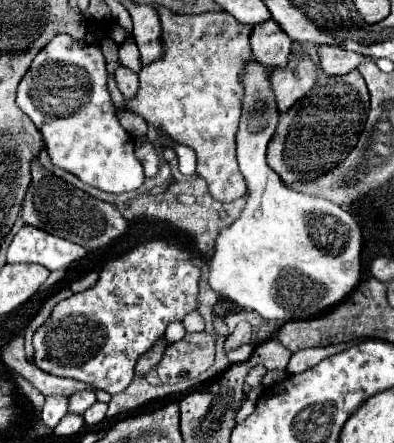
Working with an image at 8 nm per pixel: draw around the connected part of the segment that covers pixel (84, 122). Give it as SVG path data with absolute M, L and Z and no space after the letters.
M88 25L84 41L56 35L22 77L16 105L42 133L54 165L106 193L126 193L140 189L146 175L134 155L134 137L120 127L106 87L106 63L98 40L108 36L107 29L95 25Z

